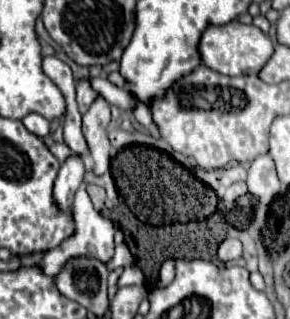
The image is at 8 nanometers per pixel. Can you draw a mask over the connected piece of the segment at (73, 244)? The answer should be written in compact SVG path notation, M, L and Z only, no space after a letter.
M81 185L77 195L75 195L75 203L73 203L73 221L75 221L75 233L71 237L67 237L67 241L63 241L63 245L55 247L55 249L49 249L43 257L43 271L51 277L55 277L63 267L65 263L71 259L71 257L79 257L79 255L85 255L85 257L95 257L103 263L107 263L111 257L113 257L113 235L115 235L115 221L103 217L91 203L85 187Z

